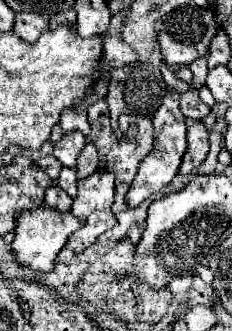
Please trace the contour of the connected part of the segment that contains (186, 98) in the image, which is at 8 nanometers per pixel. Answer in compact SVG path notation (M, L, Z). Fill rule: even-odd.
M189 90L189 92L181 94L181 112L187 118L201 120L211 112L211 108L201 102L201 98L199 98L199 94L195 90Z

